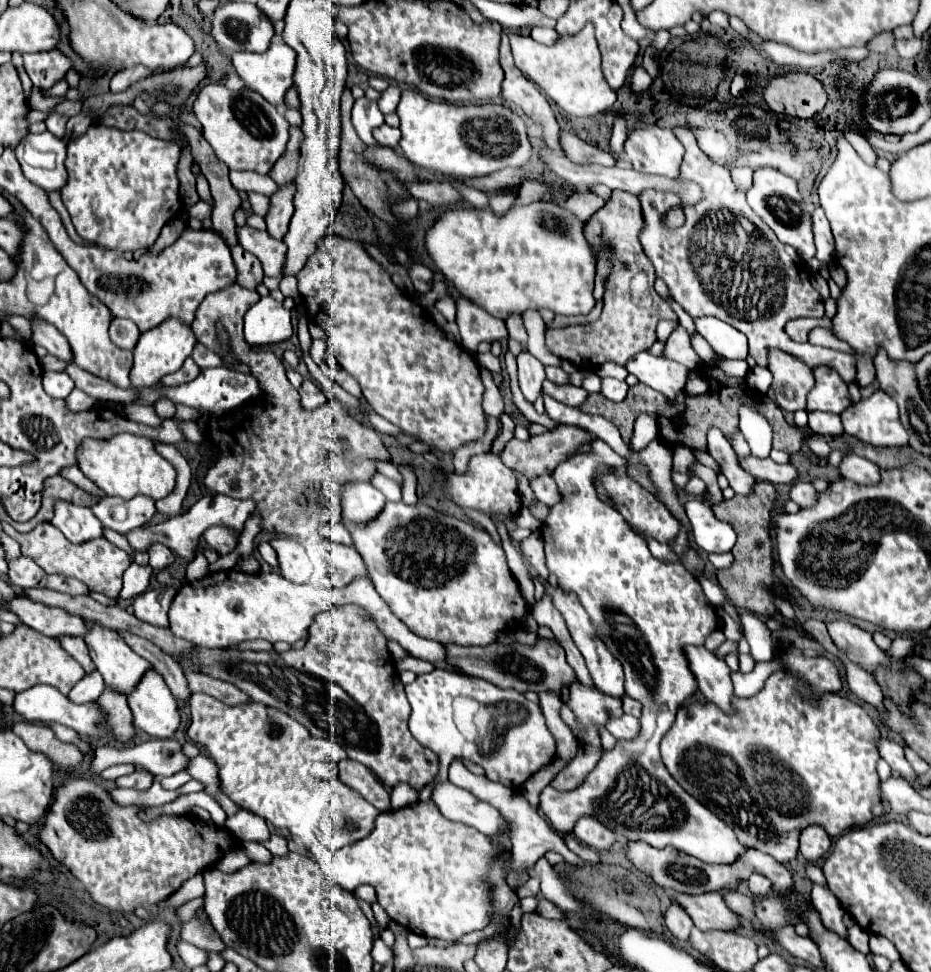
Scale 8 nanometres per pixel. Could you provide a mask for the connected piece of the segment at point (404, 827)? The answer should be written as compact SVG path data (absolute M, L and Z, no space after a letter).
M428 800L382 812L370 836L334 852L332 878L348 892L360 884L374 886L378 904L406 930L426 938L454 940L490 924L492 882L488 872L496 860L502 860L510 874L510 850L466 824L446 820Z

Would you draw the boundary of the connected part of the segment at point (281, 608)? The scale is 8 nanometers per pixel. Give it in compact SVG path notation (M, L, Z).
M214 572L180 588L174 604L170 606L170 630L178 638L210 648L228 648L246 640L268 640L272 644L282 640L294 644L306 638L314 614L320 614L330 606L344 604L358 604L370 610L382 634L388 640L396 640L410 656L434 662L446 670L454 670L452 666L442 664L442 644L416 636L400 618L388 610L388 604L378 596L374 584L368 578L358 578L358 582L352 582L344 588L318 588L310 584L292 584L278 572Z

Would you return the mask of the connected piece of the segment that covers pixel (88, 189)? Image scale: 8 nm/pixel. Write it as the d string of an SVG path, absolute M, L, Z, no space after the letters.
M90 126L84 136L72 140L68 144L68 184L62 188L62 200L78 236L122 252L152 246L162 226L182 208L176 176L178 158L180 148L176 144L150 138L138 130L120 132Z

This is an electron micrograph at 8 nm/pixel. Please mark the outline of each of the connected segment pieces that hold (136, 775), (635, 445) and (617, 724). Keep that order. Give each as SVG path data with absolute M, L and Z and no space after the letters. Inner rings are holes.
M136 770L136 772L128 774L128 776L118 778L116 784L122 786L122 788L138 788L138 790L146 790L148 786L152 786L154 778L156 778L156 776L150 774L148 770Z
M640 414L634 424L634 436L630 440L630 450L632 452L644 450L656 436L658 436L658 424L656 424L654 416Z
M622 714L622 716L618 716L618 718L610 718L610 720L606 722L606 730L608 730L614 738L618 738L618 740L630 740L630 738L634 738L634 736L638 734L640 726L638 726L638 718Z

